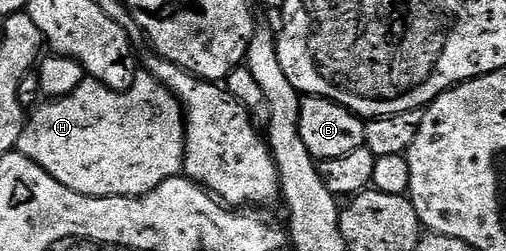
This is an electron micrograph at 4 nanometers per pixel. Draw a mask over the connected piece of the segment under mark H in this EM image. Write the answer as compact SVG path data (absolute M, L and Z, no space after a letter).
M140 70L130 90L125 92L110 90L102 82L85 78L71 96L57 96L41 103L27 117L18 151L30 158L49 180L62 182L62 186L78 194L139 198L162 186L162 182L183 173L185 143L186 113L183 104L151 71Z

